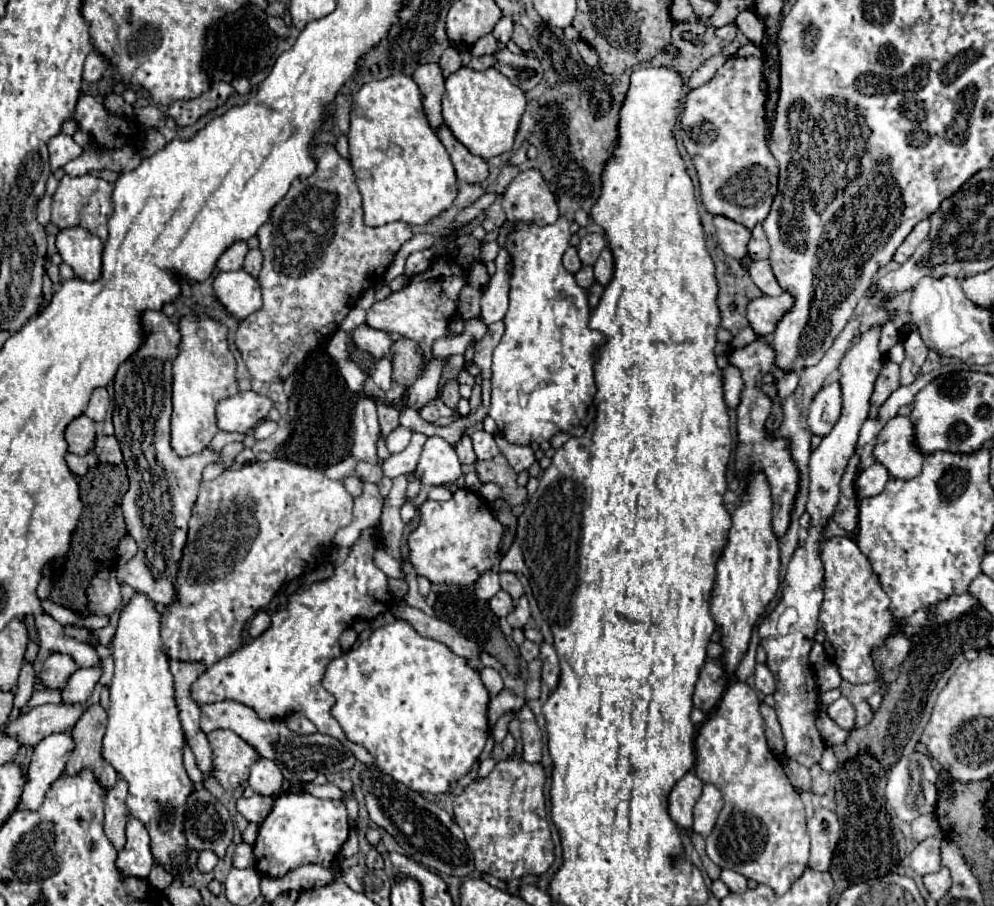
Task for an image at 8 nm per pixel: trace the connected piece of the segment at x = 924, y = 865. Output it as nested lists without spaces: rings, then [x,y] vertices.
[[[926,838],[924,842],[916,844],[916,848],[910,854],[910,864],[920,876],[940,870],[940,866],[942,866],[940,864],[940,846],[942,846],[940,838]]]

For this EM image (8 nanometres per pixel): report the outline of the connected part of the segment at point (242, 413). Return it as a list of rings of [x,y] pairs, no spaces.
[[[252,390],[238,392],[232,398],[226,398],[216,408],[216,426],[224,432],[250,432],[258,422],[266,418],[272,402],[266,396],[260,396]]]

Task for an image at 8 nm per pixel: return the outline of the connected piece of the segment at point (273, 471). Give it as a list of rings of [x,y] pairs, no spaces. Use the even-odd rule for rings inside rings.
[[[286,460],[244,464],[240,470],[226,470],[216,480],[202,482],[198,500],[196,500],[196,504],[192,508],[192,518],[188,522],[188,540],[186,540],[186,546],[182,550],[182,560],[180,560],[178,574],[176,574],[176,580],[174,580],[176,600],[166,606],[166,612],[160,618],[162,642],[164,642],[166,658],[168,660],[180,660],[180,662],[204,662],[206,666],[212,666],[218,660],[222,660],[222,658],[234,654],[236,650],[240,650],[242,644],[244,644],[242,630],[244,630],[244,624],[248,622],[248,618],[254,618],[256,612],[266,608],[272,602],[272,598],[278,594],[278,590],[288,580],[294,580],[294,578],[302,576],[306,572],[306,568],[308,570],[314,568],[316,558],[334,542],[334,534],[340,528],[344,528],[344,526],[348,526],[352,522],[352,506],[354,506],[354,496],[344,488],[342,480],[330,480],[320,470],[312,470],[312,468],[306,468],[306,466],[300,466],[300,464],[294,464],[294,462],[286,462]]]

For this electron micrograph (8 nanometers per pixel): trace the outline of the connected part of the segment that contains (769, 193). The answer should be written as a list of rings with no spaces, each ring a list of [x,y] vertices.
[[[732,58],[716,72],[716,76],[708,84],[688,92],[686,108],[678,124],[684,148],[690,154],[698,172],[702,204],[710,214],[726,216],[746,226],[748,230],[752,230],[758,222],[764,222],[764,218],[770,212],[772,200],[778,192],[778,162],[768,150],[768,140],[766,140],[766,132],[768,132],[764,122],[766,98],[768,96],[762,90],[762,60]]]

